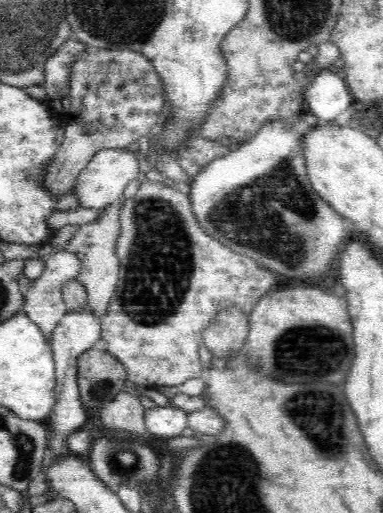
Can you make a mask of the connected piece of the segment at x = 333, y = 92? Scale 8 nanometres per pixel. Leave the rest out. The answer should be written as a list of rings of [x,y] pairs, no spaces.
[[[334,68],[321,69],[310,82],[304,82],[304,100],[309,104],[309,111],[321,122],[335,121],[354,99],[348,86]]]

